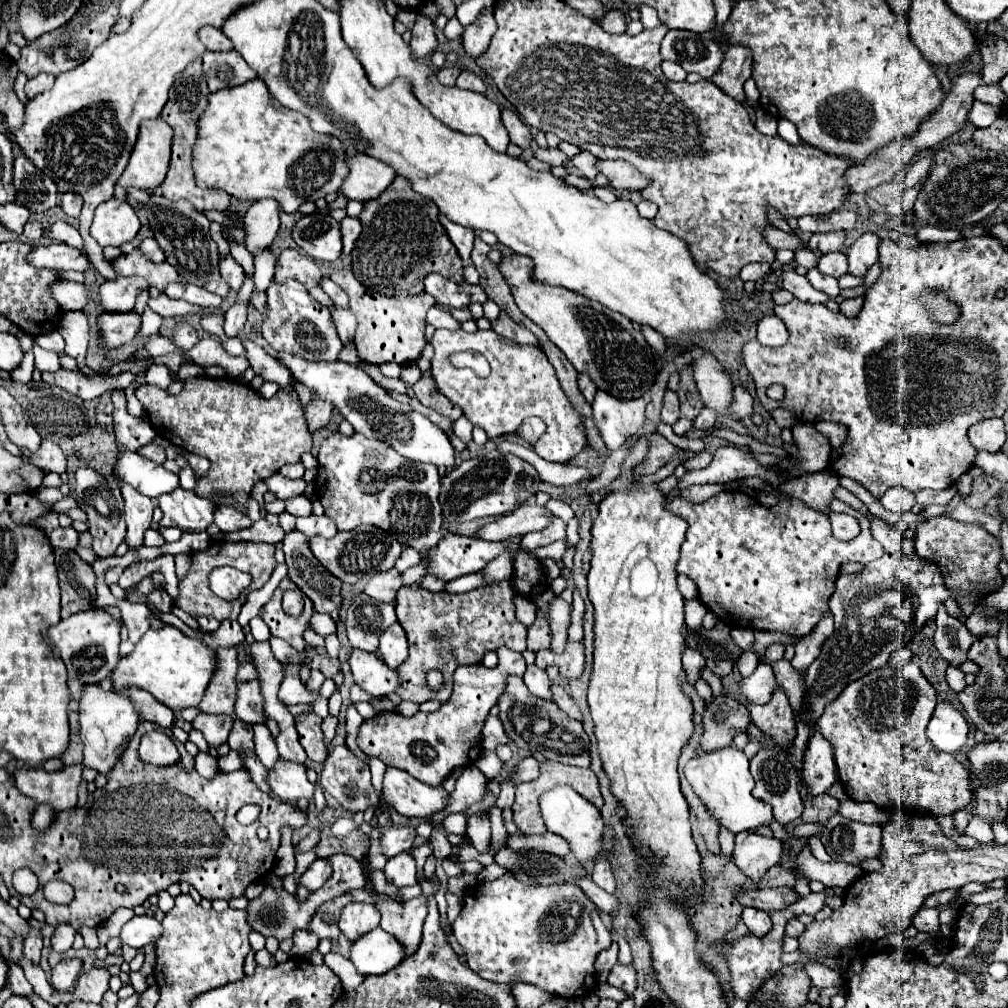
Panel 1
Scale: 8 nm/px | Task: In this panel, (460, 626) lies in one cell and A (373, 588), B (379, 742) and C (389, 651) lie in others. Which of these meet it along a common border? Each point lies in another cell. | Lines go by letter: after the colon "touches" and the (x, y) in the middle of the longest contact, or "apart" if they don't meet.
A: touches (397, 593)
B: touches (452, 678)
C: touches (407, 644)

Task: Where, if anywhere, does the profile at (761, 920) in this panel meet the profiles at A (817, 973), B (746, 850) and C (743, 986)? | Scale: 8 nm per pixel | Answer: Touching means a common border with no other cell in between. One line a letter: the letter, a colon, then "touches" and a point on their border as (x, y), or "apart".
A: apart
B: apart
C: touches (767, 932)

